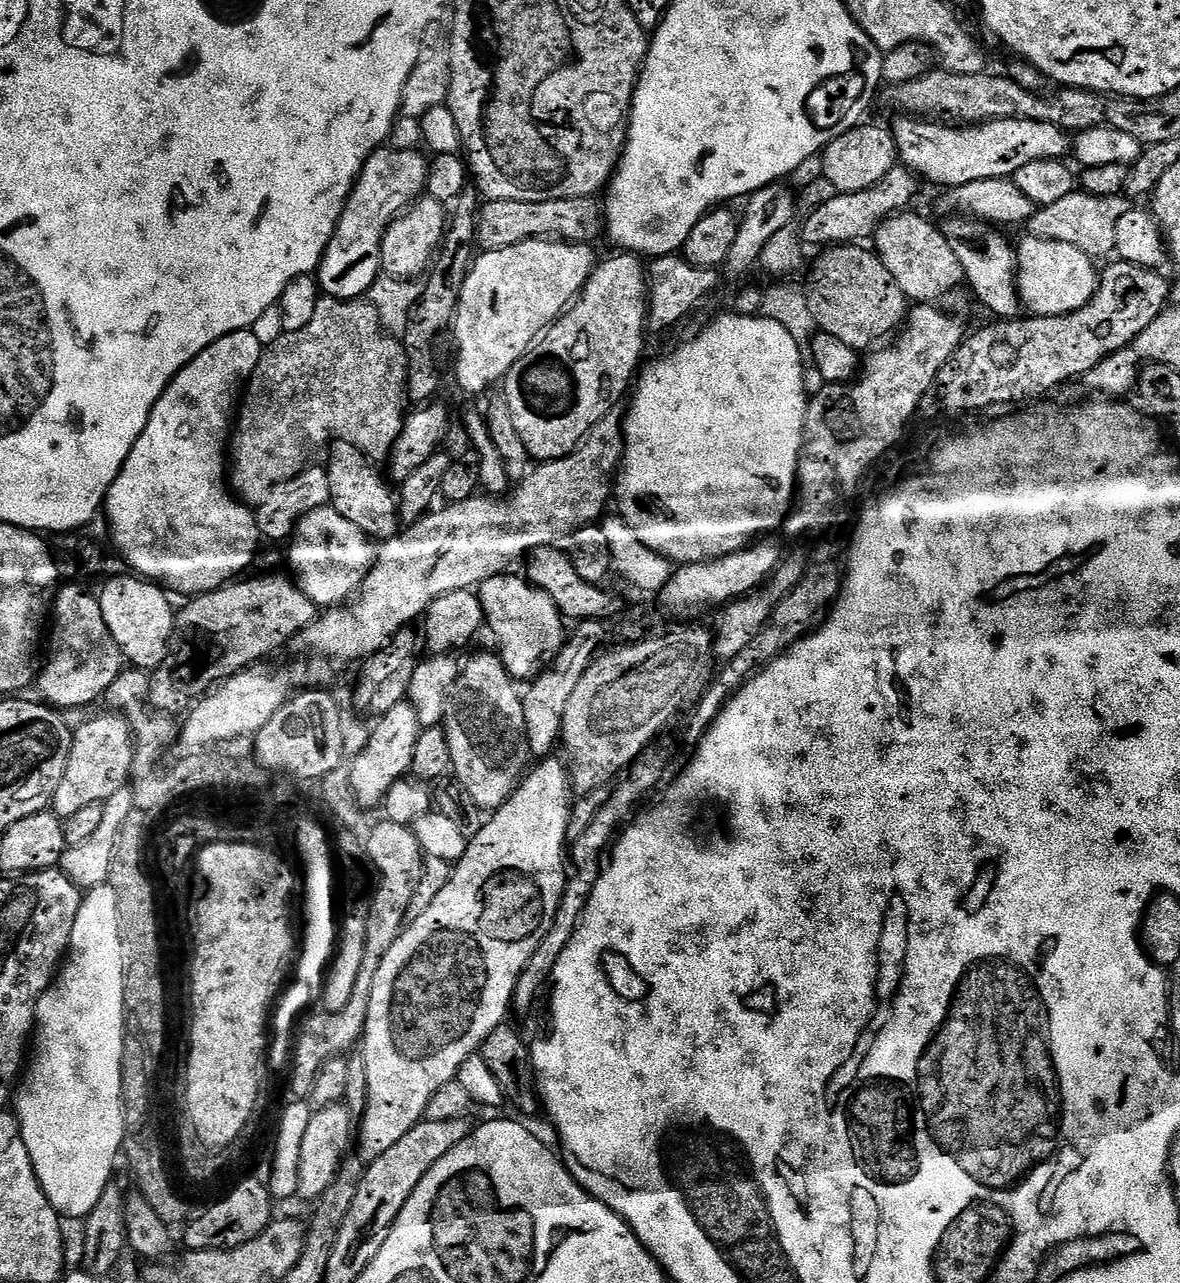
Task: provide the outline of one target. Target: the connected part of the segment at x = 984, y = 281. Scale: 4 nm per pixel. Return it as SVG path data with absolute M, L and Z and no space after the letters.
M948 218L945 220L948 221L945 224L941 223L939 229L946 238L946 242L950 242L950 250L954 250L954 258L958 258L958 262L962 266L967 287L972 287L973 294L993 312L993 317L1015 317L1021 311L1022 301L1020 292L1016 289L1016 249L1013 241L1008 241L1000 233L1003 231L999 227L987 222L981 222L975 218Z

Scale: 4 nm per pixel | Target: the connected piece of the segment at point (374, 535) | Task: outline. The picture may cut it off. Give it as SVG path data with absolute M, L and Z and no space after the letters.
M335 441L327 449L328 464L326 471L330 478L330 507L338 510L346 522L354 522L358 530L365 532L373 541L391 540L401 531L400 513L398 511L398 496L384 485L375 463L358 450L358 446L350 446L350 442Z

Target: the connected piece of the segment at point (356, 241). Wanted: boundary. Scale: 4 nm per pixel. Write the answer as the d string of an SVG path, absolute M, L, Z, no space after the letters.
M381 146L373 152L372 157L364 163L360 176L356 179L356 185L352 193L348 195L346 206L342 210L342 218L330 238L324 257L320 259L318 277L324 296L334 296L338 300L355 300L363 297L370 289L376 277L381 275L380 251L382 250L382 238L386 230L392 225L393 220L408 207L416 203L425 195L428 187L429 157L420 150L398 150L391 146Z

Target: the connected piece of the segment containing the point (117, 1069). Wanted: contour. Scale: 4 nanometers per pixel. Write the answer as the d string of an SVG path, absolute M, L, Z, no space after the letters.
M111 883L99 884L97 888L87 889L86 895L81 899L78 918L74 918L68 955L51 988L44 991L36 1004L34 1051L14 1093L16 1123L19 1124L20 1133L26 1142L26 1150L32 1159L36 1177L48 1201L64 1218L87 1218L92 1213L94 1206L98 1206L98 1198L102 1198L113 1179L112 1167L116 1164L116 1155L119 1157L125 1147L125 975L126 949L124 933L120 930L118 894L114 894Z

